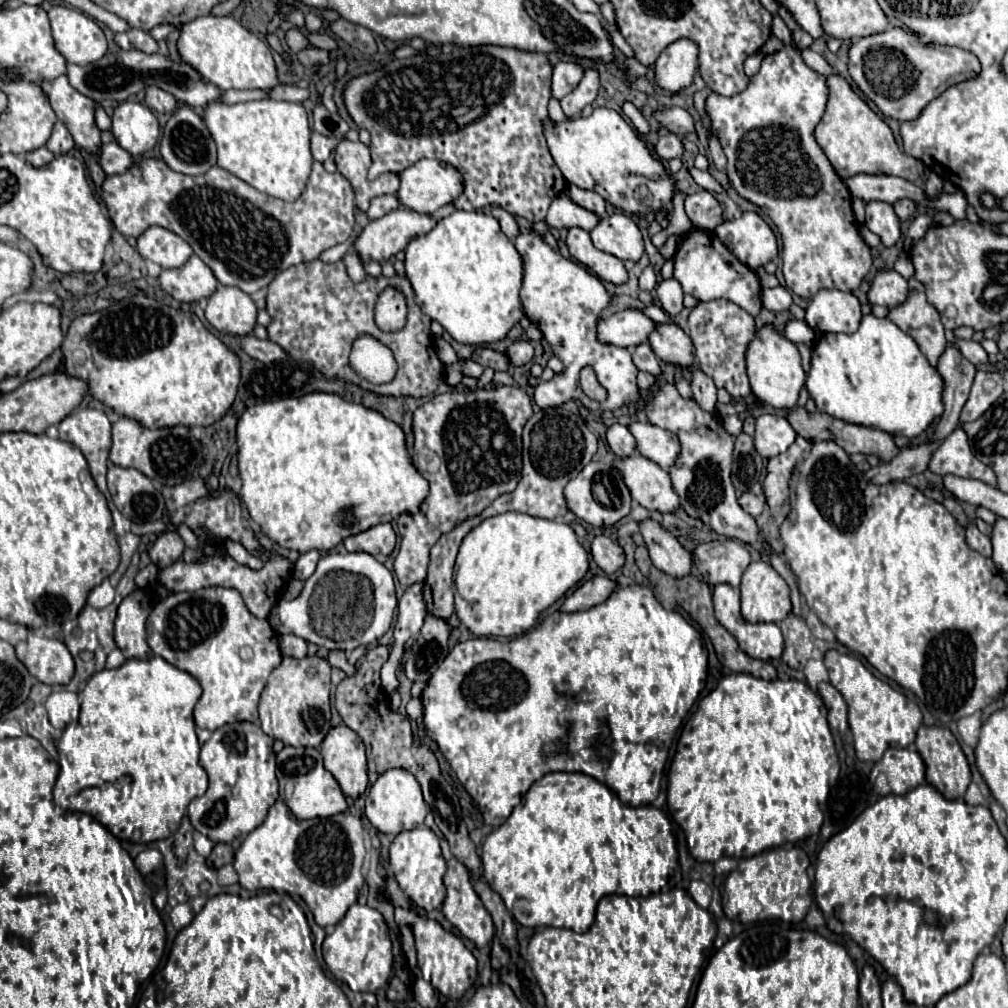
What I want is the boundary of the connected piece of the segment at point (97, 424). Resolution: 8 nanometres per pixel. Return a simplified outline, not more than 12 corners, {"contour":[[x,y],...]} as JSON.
{"contour":[[94,407],[64,417],[58,431],[82,451],[98,489],[106,474],[112,435]]}

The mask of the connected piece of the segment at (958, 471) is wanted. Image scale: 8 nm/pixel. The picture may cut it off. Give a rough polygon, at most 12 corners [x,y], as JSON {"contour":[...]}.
{"contour":[[956,427],[934,451],[930,471],[996,485]]}

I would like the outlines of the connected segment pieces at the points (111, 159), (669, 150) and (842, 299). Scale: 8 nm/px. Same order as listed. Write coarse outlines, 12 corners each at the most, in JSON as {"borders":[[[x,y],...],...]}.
{"borders":[[[118,143],[102,145],[98,163],[106,175],[128,171],[136,159]],[[666,133],[656,143],[660,159],[684,155],[682,139]],[[822,289],[806,307],[814,333],[854,333],[852,293]]]}

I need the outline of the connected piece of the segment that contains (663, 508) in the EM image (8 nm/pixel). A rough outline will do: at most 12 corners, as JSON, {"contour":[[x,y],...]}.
{"contour":[[636,453],[618,459],[632,499],[648,511],[680,507],[668,471]]}

